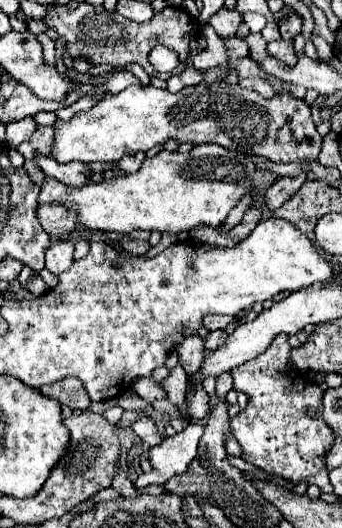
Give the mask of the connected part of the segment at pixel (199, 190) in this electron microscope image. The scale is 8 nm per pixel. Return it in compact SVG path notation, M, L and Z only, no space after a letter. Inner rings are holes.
M207 143L195 145L189 153L159 151L155 157L145 159L137 173L113 177L101 183L87 183L81 189L67 187L45 177L39 203L63 203L63 207L77 213L77 221L81 225L103 233L149 229L177 235L179 231L189 231L201 223L219 227L247 189L271 185L275 179L275 173L257 169L243 153Z

